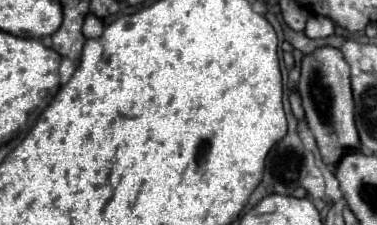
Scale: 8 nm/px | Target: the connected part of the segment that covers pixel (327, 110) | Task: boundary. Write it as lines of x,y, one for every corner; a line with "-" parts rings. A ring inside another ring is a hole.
323,46
313,54
305,54
301,62
301,80
299,80
299,94
305,108
307,124
319,144
323,162
335,166
345,150
359,148
359,136
353,118
353,94
351,94
351,80
349,80
349,66
343,60
341,50

